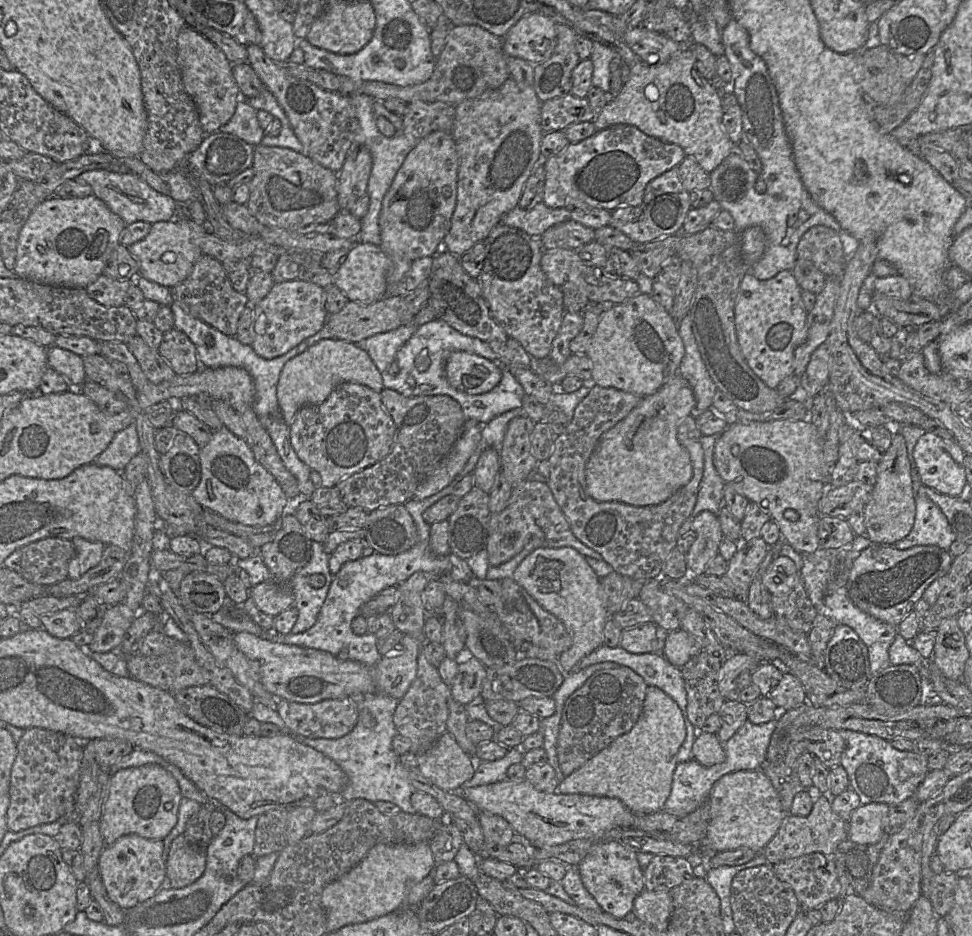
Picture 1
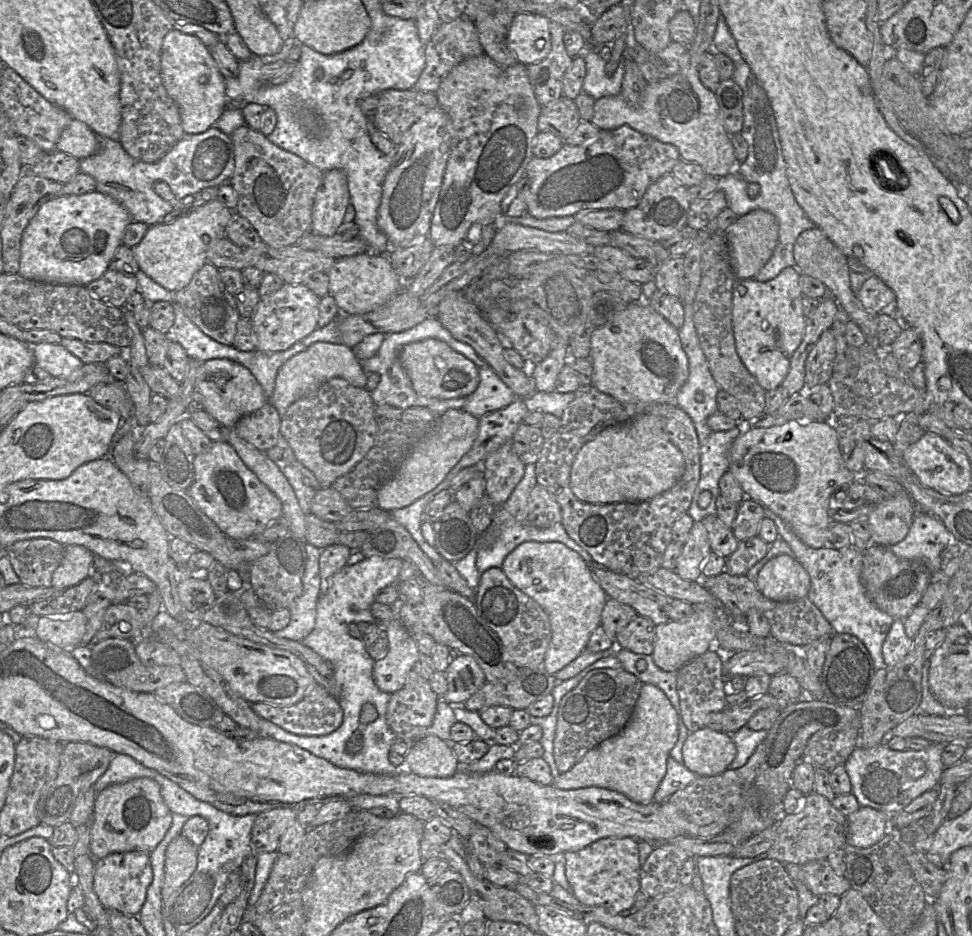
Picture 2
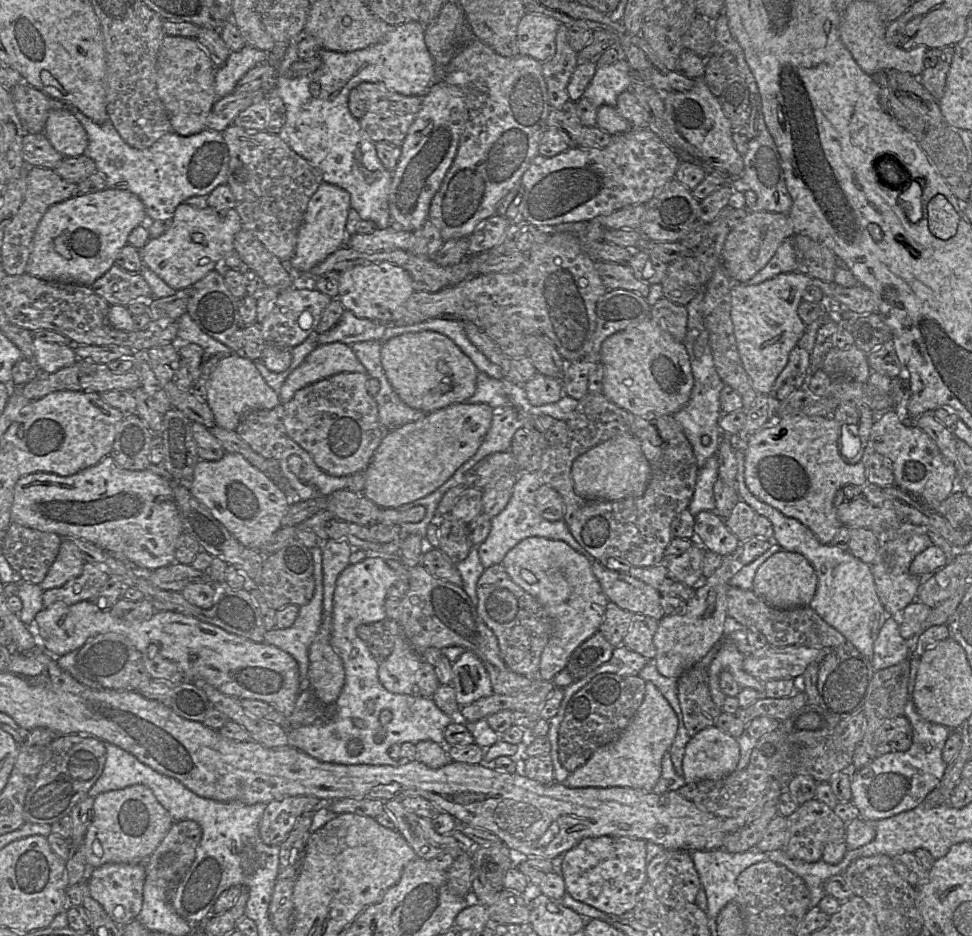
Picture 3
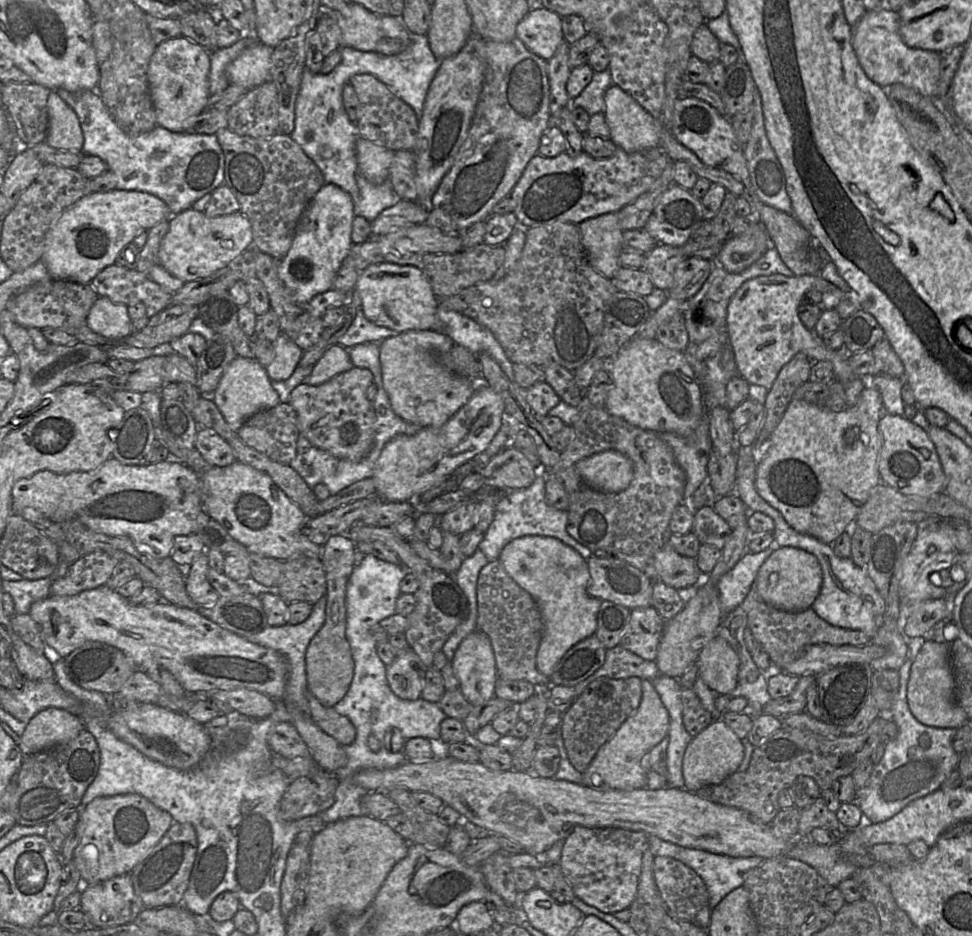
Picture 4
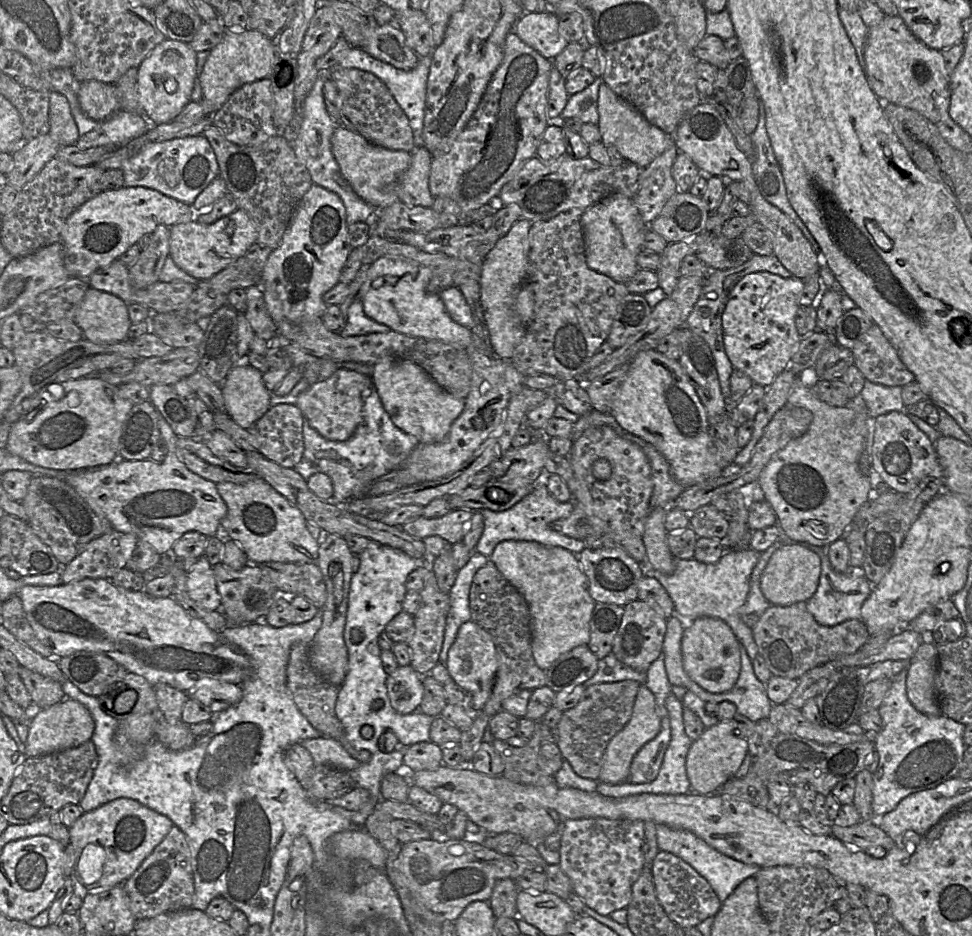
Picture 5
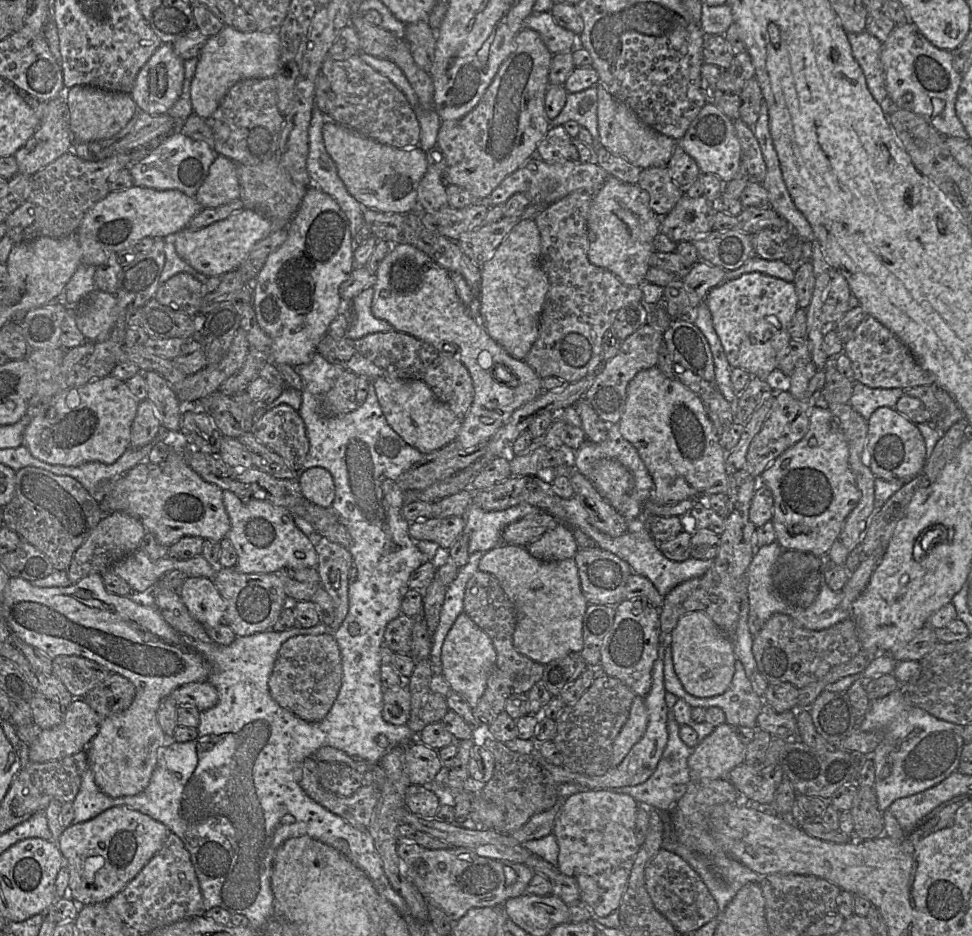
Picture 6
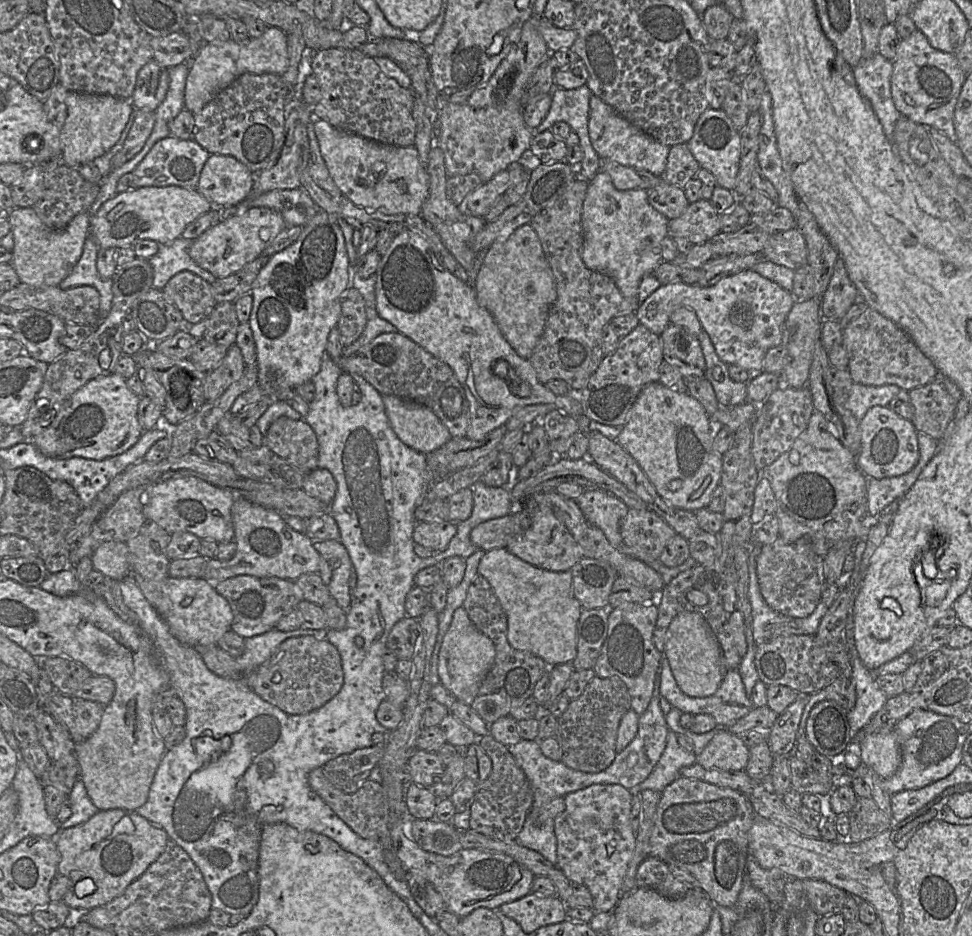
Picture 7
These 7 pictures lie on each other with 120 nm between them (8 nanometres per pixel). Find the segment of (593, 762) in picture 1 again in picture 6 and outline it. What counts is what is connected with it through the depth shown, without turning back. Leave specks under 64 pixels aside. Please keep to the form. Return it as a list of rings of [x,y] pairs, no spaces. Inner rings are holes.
[[[636,696],[632,702],[627,721],[614,739],[610,768],[619,765],[631,748],[641,740],[648,723],[645,697]]]

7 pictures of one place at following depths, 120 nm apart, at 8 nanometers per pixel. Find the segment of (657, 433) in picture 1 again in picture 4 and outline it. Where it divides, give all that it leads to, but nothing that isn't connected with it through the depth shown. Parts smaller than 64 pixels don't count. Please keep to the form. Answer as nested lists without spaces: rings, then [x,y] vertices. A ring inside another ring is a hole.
[[[614,449],[579,460],[576,470],[589,487],[602,493],[619,493],[625,490],[634,475],[631,460]]]

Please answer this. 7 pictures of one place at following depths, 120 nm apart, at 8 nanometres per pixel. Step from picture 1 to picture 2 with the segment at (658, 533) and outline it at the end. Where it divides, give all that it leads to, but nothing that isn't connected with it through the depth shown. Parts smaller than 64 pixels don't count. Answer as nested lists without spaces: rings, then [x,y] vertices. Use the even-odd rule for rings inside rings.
[[[582,386],[575,394],[576,398],[560,417],[558,432],[546,440],[535,464],[536,483],[554,496],[560,505],[561,523],[567,534],[590,554],[595,563],[630,578],[653,572],[662,567],[664,552],[673,541],[672,526],[678,518],[688,515],[700,479],[701,445],[695,426],[689,415],[675,403],[622,403],[594,386]],[[643,414],[653,414],[664,419],[666,434],[685,460],[682,477],[671,489],[639,503],[591,504],[579,500],[570,486],[571,468],[577,453],[604,429],[625,424]]]

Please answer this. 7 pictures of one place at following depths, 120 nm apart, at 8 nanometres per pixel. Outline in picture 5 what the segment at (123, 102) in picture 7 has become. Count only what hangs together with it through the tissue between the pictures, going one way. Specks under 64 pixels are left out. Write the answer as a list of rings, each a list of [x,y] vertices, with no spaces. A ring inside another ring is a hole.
[[[98,80],[81,83],[78,101],[85,115],[95,121],[102,121],[121,109],[120,92],[116,86]]]

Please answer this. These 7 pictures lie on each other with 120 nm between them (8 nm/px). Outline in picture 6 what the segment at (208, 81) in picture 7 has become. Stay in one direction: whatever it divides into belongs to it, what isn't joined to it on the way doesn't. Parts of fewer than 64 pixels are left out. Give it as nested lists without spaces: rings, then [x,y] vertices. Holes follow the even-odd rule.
[[[224,26],[216,35],[206,41],[190,85],[193,113],[207,119],[218,108],[227,91],[237,82],[245,79],[274,77],[281,53],[277,30],[241,32],[233,26]]]

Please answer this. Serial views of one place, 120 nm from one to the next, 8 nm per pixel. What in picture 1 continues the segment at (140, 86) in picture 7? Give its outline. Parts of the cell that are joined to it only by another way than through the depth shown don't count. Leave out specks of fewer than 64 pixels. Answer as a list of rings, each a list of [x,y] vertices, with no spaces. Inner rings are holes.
[[[184,27],[178,34],[177,62],[184,88],[197,106],[203,131],[218,132],[231,119],[243,95],[233,77],[232,64],[216,45],[191,27]]]

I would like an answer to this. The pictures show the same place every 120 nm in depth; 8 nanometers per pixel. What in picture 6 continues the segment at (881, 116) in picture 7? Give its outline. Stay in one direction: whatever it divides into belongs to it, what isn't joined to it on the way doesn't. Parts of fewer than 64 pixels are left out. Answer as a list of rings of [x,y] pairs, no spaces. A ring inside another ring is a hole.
[[[867,31],[861,33],[847,33],[852,54],[860,65],[867,83],[867,87],[888,117],[894,110],[884,79],[884,70],[881,63],[882,43]]]

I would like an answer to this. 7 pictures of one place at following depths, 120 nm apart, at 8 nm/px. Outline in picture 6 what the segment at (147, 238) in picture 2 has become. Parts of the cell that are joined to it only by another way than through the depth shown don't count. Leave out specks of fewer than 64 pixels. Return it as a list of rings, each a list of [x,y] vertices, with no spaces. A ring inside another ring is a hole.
[[[243,208],[199,230],[190,230],[187,226],[171,237],[177,254],[197,272],[210,278],[236,270],[255,244],[271,233],[271,223],[267,218],[254,210]]]

